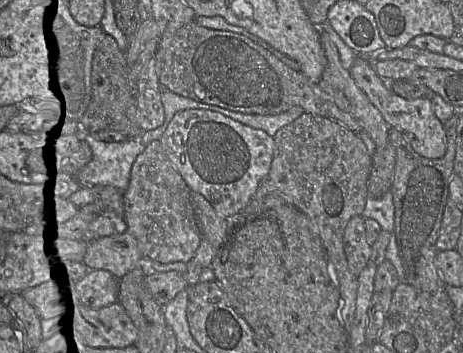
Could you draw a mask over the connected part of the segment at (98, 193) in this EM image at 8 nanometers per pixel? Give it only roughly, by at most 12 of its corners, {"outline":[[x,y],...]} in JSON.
{"outline":[[113,186],[78,189],[66,200],[78,213],[111,218],[125,232],[123,192]]}

